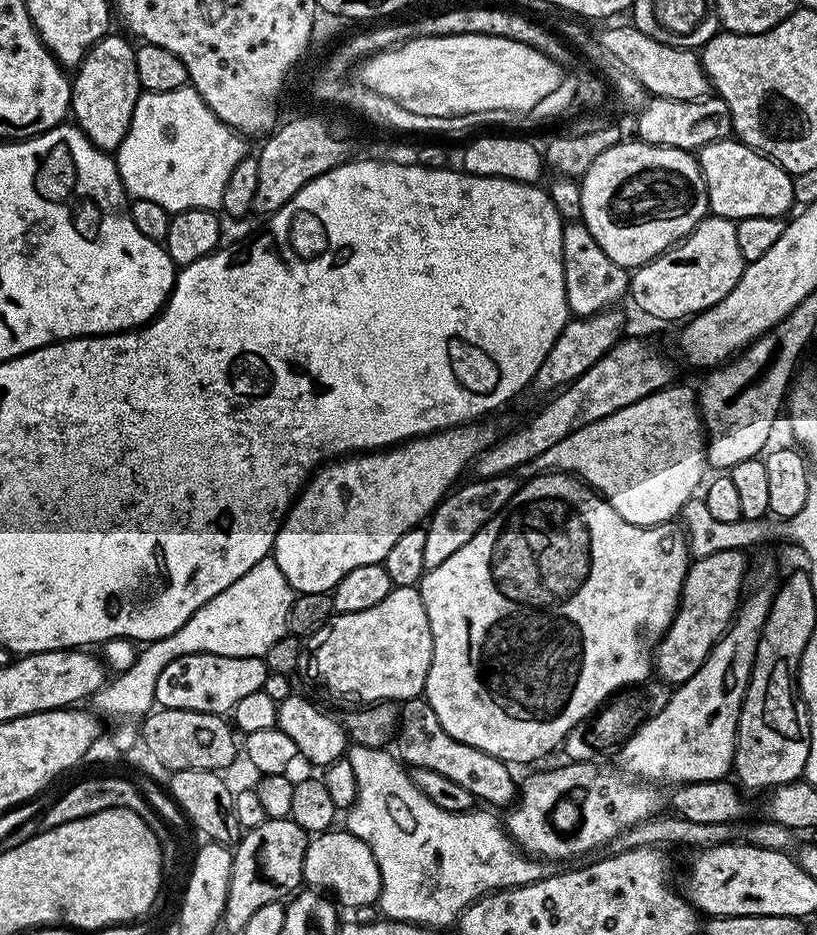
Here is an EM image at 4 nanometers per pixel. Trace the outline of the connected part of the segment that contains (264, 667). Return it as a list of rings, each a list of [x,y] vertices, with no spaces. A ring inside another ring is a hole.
[[[186,654],[174,658],[162,674],[158,674],[158,686],[154,686],[156,704],[170,710],[194,710],[209,712],[215,716],[231,713],[242,698],[263,692],[270,671],[269,661],[262,656],[234,658],[218,654]]]

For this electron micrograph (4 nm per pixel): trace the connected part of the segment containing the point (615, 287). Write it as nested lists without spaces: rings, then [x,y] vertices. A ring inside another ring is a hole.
[[[568,222],[562,234],[562,262],[564,263],[564,281],[566,282],[566,302],[573,317],[593,316],[607,312],[609,308],[619,305],[620,299],[630,292],[630,272],[620,264],[613,262],[598,246],[594,234],[583,222]]]

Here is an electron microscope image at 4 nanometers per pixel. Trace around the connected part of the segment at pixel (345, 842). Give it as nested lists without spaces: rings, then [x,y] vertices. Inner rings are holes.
[[[336,831],[321,832],[309,839],[304,859],[303,883],[331,894],[337,905],[345,904],[348,910],[367,904],[375,905],[382,890],[382,874],[370,846],[366,846],[366,842],[359,840],[353,832]]]

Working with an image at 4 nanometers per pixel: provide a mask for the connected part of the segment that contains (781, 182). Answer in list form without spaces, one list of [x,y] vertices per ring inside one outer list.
[[[729,138],[710,142],[698,153],[700,161],[700,173],[706,182],[706,194],[711,215],[721,216],[727,220],[745,220],[746,218],[758,218],[759,216],[783,217],[784,212],[791,213],[792,199],[796,196],[796,188],[793,177],[782,166],[778,166],[763,152],[755,152],[750,146],[746,146],[741,140]]]

